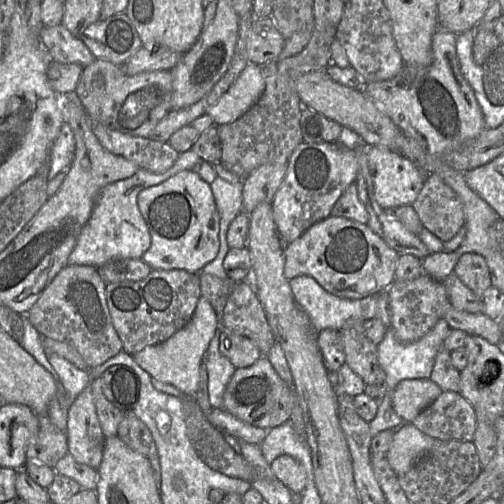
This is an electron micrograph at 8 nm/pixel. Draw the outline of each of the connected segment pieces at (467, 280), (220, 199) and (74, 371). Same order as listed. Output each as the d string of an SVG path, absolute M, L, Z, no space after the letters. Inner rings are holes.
M463 254L453 273L481 299L484 292L492 286L487 262L481 254Z
M217 177L211 184L211 190L215 199L215 203L220 216L220 228L219 228L219 241L221 247L221 235L225 234L225 239L227 239L227 232L230 223L233 219L243 211L243 183L232 184L226 180Z
M56 354L47 355L49 363L58 375L61 390L64 390L69 399L75 399L91 383L90 371L81 370Z

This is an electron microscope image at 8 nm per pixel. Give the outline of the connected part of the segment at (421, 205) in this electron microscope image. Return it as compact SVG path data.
M432 173L412 203L423 227L442 242L452 239L465 226L463 204L441 176Z

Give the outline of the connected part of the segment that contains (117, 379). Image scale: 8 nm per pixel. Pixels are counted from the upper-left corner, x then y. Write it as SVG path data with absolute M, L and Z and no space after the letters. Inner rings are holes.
M120 364L109 367L102 378L105 397L123 412L134 411L141 388L137 373Z

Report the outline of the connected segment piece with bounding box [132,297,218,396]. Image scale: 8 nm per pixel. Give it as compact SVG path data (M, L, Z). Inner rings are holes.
M201 297L191 320L165 342L145 347L132 358L150 376L160 382L170 384L187 396L195 396L200 380L200 369L204 353L218 328L218 318L213 305Z

